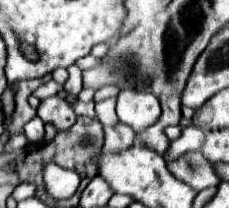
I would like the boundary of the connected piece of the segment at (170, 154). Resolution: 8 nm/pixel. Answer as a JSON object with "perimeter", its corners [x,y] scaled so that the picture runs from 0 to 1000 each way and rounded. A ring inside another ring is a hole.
{"perimeter":[[[817,596],[817,606],[799,606],[790,654],[747,673],[747,692],[721,731],[721,760],[729,769],[773,769],[773,750],[799,750],[808,731],[860,721],[869,692],[886,692],[886,625],[843,606],[843,596]]]}

